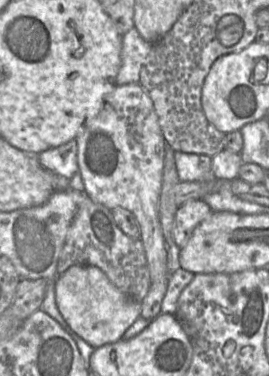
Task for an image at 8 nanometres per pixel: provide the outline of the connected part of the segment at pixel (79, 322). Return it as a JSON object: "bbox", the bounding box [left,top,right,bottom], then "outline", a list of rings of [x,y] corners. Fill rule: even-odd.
{"bbox":[55,265,142,348],"outline":[[[73,265],[57,275],[55,296],[65,321],[93,348],[120,340],[142,310],[142,303],[119,290],[100,268],[92,265]]]}

